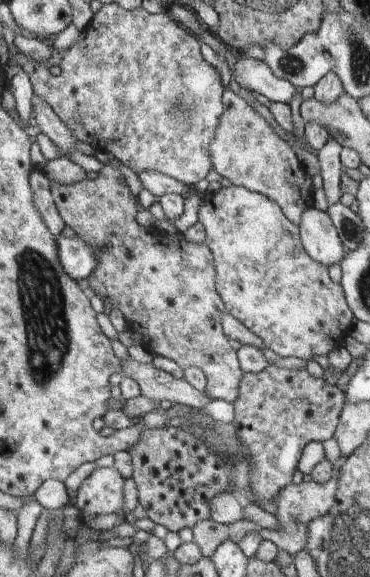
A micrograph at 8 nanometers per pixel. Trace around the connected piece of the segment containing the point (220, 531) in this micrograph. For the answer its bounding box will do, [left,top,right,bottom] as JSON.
[192,518,259,557]

